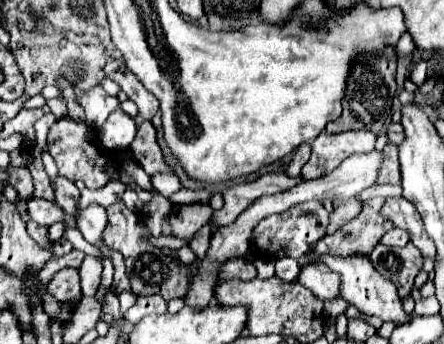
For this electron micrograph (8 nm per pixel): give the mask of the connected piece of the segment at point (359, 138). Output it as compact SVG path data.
M345 131L337 135L319 133L311 143L311 159L303 167L305 179L317 179L331 173L343 159L353 153L369 153L375 149L375 135L369 131Z

